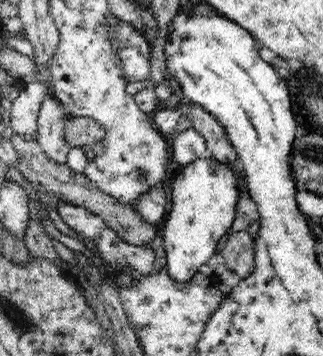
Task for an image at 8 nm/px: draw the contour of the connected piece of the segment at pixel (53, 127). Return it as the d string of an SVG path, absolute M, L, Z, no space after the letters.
M55 97L44 100L38 118L38 141L50 160L58 166L68 166L71 149L64 139L64 125L68 119Z

